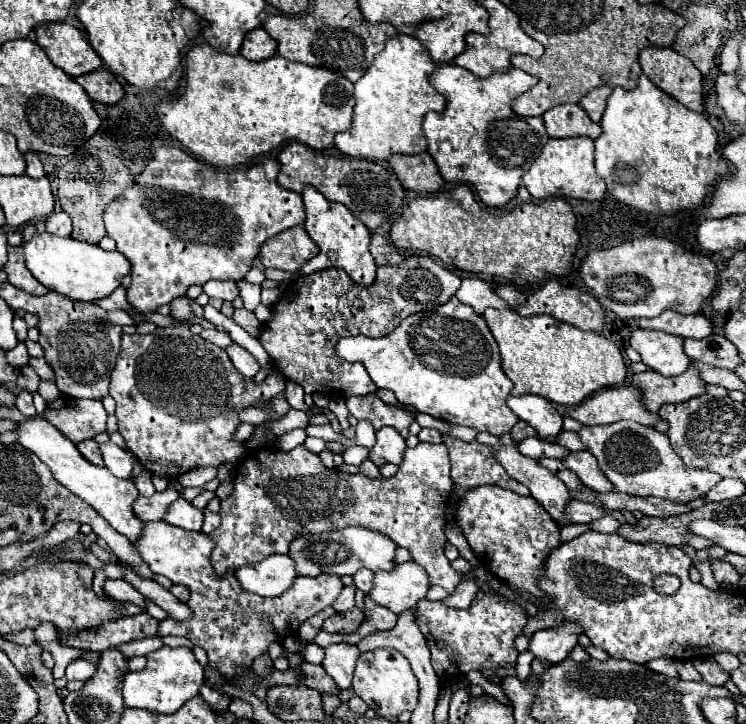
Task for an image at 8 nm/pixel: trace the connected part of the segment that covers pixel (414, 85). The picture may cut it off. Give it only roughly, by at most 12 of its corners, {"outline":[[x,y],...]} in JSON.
{"outline":[[409,35],[355,83],[349,157],[423,153],[423,119],[445,97],[437,63]]}

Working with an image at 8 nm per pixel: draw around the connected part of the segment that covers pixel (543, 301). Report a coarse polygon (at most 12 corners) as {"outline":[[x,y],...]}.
{"outline":[[547,281],[535,293],[499,287],[519,315],[545,315],[601,333],[605,311],[591,293]]}

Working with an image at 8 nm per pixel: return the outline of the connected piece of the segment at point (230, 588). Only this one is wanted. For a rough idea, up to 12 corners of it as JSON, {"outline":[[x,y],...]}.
{"outline":[[165,521],[135,547],[185,585],[193,611],[165,619],[233,679],[333,605],[339,575],[299,577],[283,597],[217,575],[215,541]]}

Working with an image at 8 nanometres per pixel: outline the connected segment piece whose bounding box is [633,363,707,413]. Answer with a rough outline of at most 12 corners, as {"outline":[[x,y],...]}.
{"outline":[[691,363],[683,375],[635,375],[645,405],[683,403],[705,393],[707,383]]}

